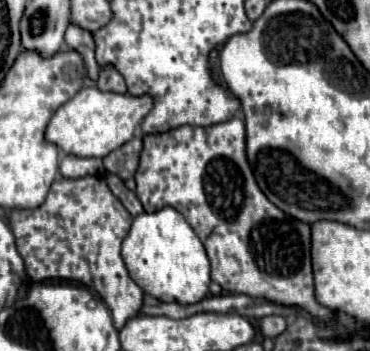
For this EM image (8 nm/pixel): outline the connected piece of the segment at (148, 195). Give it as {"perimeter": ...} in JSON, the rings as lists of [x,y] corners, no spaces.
{"perimeter":[[[239,116],[213,126],[179,126],[163,134],[143,136],[143,154],[135,172],[137,196],[145,212],[157,212],[165,206],[175,208],[185,216],[189,226],[203,242],[209,262],[211,280],[229,294],[245,294],[265,298],[279,306],[297,306],[321,324],[335,324],[335,312],[317,304],[313,294],[311,270],[311,228],[305,222],[293,220],[271,204],[259,190],[245,156],[245,124]]]}

